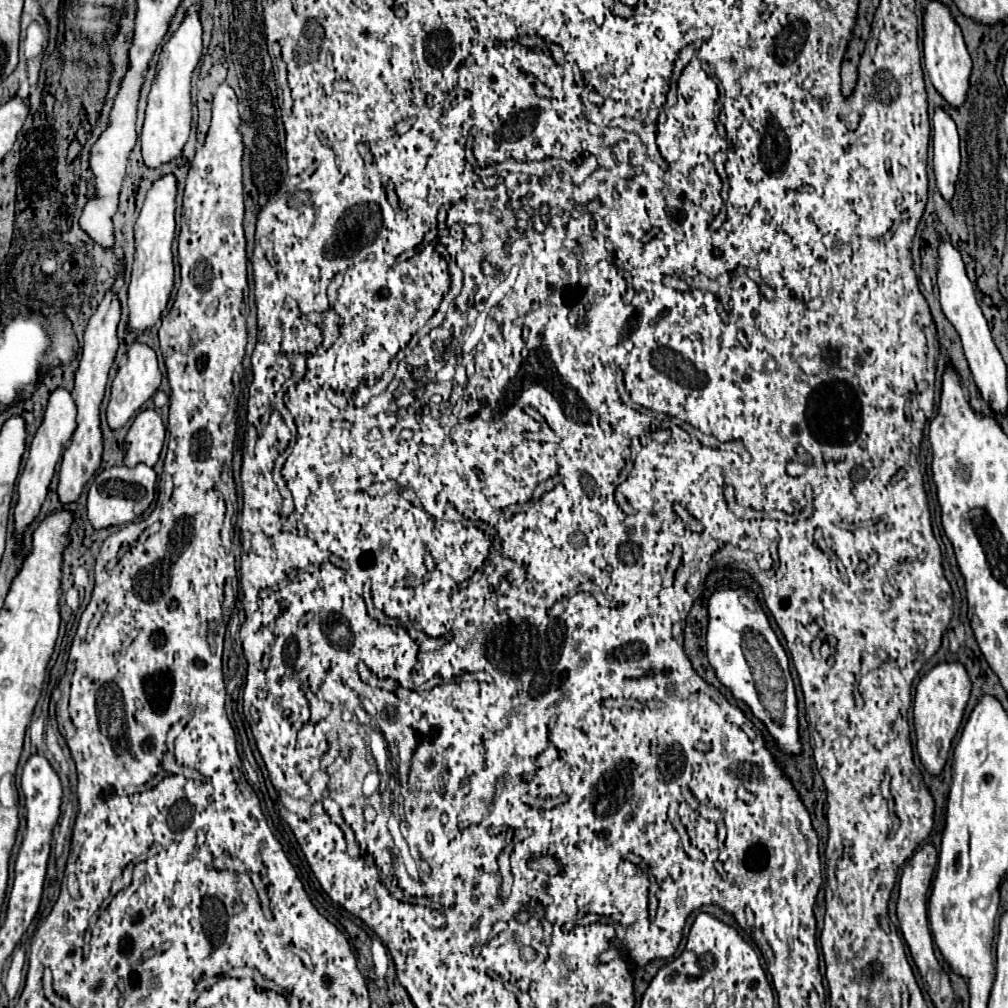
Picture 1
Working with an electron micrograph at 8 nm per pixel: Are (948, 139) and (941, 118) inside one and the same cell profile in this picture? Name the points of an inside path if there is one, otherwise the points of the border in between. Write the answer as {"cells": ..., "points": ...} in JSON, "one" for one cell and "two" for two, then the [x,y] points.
{"cells":"one","points":[[950,135]]}

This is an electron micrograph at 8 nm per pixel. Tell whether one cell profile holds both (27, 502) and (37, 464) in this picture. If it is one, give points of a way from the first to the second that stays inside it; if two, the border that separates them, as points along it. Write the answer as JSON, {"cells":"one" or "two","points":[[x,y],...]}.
{"cells":"one","points":[[33,483]]}

